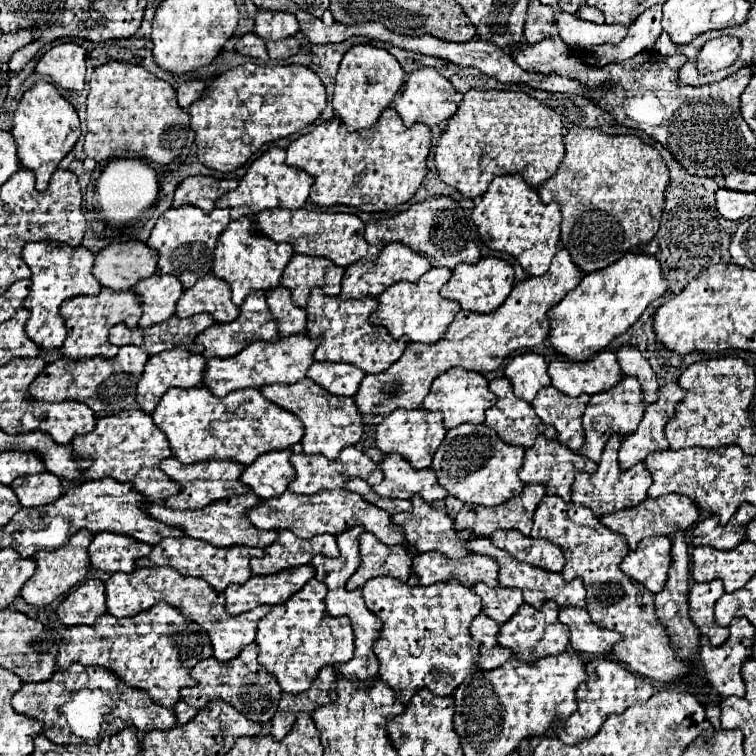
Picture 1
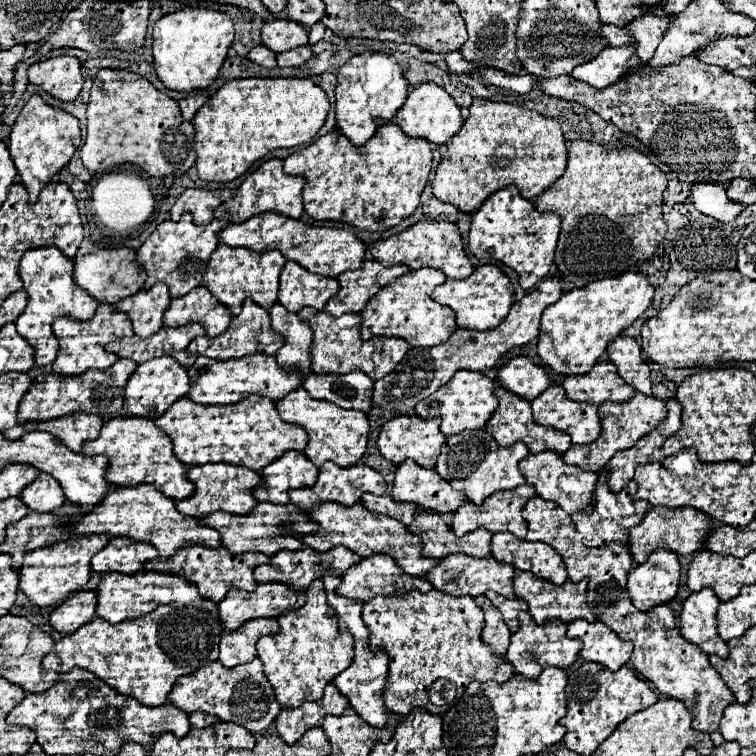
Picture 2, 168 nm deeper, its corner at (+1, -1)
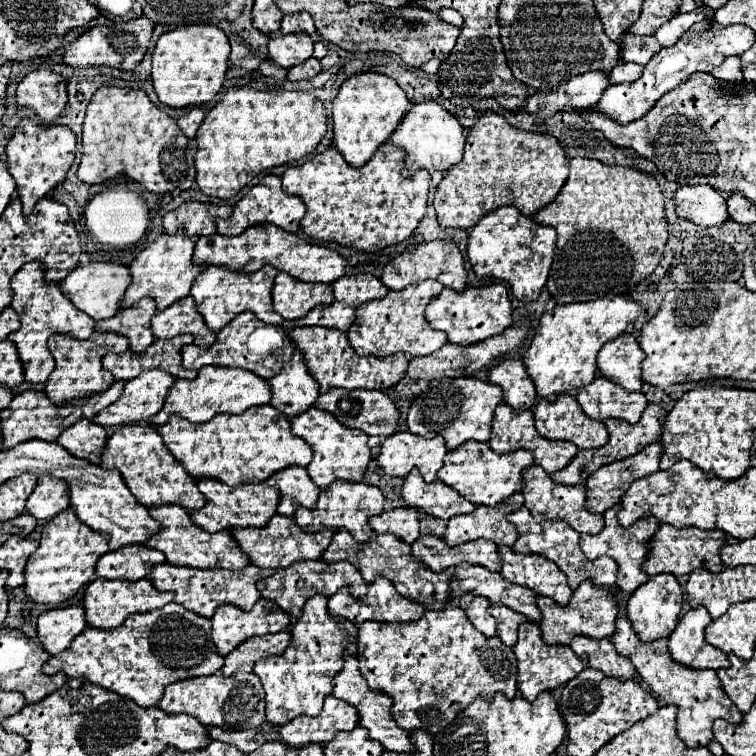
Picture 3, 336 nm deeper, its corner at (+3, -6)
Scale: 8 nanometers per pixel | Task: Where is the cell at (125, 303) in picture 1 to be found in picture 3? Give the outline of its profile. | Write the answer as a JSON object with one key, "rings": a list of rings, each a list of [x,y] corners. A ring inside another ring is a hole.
{"rings":[[[93,332],[89,340],[81,340],[81,342],[73,340],[71,336],[53,334],[49,338],[49,350],[51,350],[51,356],[55,358],[55,370],[51,372],[45,384],[45,394],[51,400],[51,404],[69,404],[71,400],[105,392],[115,382],[111,372],[105,372],[101,368],[101,358],[107,352],[127,352],[129,340],[109,332]]]}

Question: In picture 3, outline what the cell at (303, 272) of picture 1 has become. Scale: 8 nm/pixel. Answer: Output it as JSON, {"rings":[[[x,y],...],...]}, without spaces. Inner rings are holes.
{"rings":[[[279,272],[273,286],[273,310],[285,320],[303,318],[317,304],[331,304],[333,290],[329,284],[305,284]]]}

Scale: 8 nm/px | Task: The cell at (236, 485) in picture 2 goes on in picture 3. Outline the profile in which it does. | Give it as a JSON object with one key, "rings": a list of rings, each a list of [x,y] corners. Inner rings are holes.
{"rings":[[[203,478],[199,480],[199,490],[205,494],[207,504],[201,510],[191,512],[191,520],[201,526],[207,532],[221,532],[229,528],[263,528],[271,520],[271,516],[277,514],[277,506],[281,500],[281,494],[277,488],[269,484],[243,484],[241,488],[229,488],[227,484],[221,484],[219,480]]]}

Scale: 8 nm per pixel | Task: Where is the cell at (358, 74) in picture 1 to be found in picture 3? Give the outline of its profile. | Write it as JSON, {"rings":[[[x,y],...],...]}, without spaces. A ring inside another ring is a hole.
{"rings":[[[357,74],[343,82],[333,102],[333,146],[341,152],[347,164],[359,168],[377,152],[377,148],[391,138],[403,116],[413,104],[407,100],[399,84],[383,74]]]}

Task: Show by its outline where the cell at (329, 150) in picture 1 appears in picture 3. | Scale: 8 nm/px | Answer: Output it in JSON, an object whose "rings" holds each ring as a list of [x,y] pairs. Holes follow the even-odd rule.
{"rings":[[[385,142],[361,168],[349,166],[335,146],[329,146],[303,166],[289,166],[281,180],[287,194],[299,196],[305,202],[307,212],[301,228],[307,236],[337,242],[359,252],[379,252],[407,240],[425,216],[429,174],[421,170],[405,176],[403,164],[403,152],[393,148],[391,142]]]}

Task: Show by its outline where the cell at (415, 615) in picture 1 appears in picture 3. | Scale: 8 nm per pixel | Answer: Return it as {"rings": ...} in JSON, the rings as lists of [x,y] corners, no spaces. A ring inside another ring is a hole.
{"rings":[[[447,606],[441,612],[425,612],[423,618],[413,622],[413,624],[373,624],[373,622],[365,622],[365,624],[359,626],[359,642],[357,642],[357,646],[359,646],[359,670],[361,670],[361,676],[367,680],[371,690],[383,692],[383,694],[393,698],[393,718],[405,730],[425,730],[429,734],[437,734],[441,728],[445,728],[459,712],[463,712],[479,696],[487,696],[487,700],[491,700],[497,692],[501,692],[509,700],[517,696],[517,660],[515,660],[513,650],[509,646],[505,646],[501,640],[487,638],[477,628],[473,628],[473,624],[467,620],[467,616],[465,616],[465,612],[461,608]]]}

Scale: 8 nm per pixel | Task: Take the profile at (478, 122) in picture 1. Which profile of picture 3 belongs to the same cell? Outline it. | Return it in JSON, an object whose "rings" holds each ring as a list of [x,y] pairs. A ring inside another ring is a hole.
{"rings":[[[485,112],[469,130],[463,162],[443,176],[433,208],[441,228],[471,230],[485,214],[501,206],[515,206],[523,216],[537,214],[555,200],[565,180],[567,156],[553,136],[523,132],[507,124],[501,114]]]}

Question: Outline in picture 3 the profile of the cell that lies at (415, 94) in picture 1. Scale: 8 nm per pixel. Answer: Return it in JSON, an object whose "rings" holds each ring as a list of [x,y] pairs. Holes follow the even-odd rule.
{"rings":[[[427,100],[421,104],[415,104],[407,116],[401,120],[399,128],[391,136],[391,144],[403,150],[405,154],[405,172],[413,174],[417,170],[427,170],[427,172],[447,172],[455,164],[463,160],[463,128],[457,122],[453,114],[449,114],[441,104]]]}

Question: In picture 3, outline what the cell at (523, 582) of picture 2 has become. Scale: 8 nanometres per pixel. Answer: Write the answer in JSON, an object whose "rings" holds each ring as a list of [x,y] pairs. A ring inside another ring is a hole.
{"rings":[[[585,580],[573,592],[573,596],[565,608],[547,596],[539,596],[537,604],[539,604],[539,610],[543,614],[543,620],[539,622],[539,626],[543,632],[543,640],[547,644],[569,646],[575,636],[589,636],[589,638],[601,640],[601,638],[611,638],[615,632],[615,620],[619,614],[619,604],[617,604],[617,600],[609,588],[599,588],[593,584],[593,580]]]}

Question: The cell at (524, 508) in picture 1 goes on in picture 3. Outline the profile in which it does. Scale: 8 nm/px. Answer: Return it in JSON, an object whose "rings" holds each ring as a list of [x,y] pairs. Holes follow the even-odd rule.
{"rings":[[[497,504],[497,506],[477,506],[471,514],[453,516],[447,522],[447,530],[443,540],[447,546],[457,546],[469,540],[485,538],[493,540],[497,546],[511,546],[517,540],[517,532],[511,522],[507,522],[511,506]]]}

